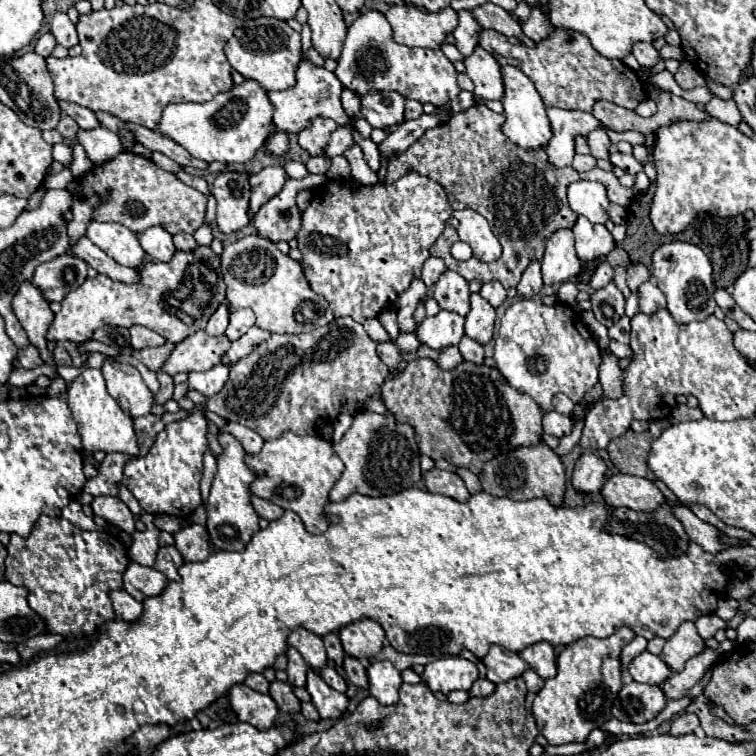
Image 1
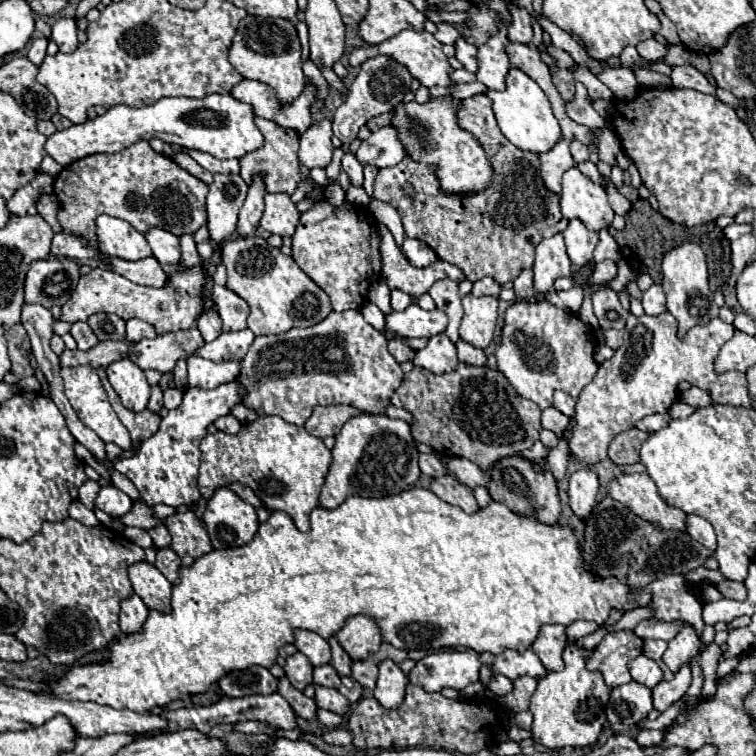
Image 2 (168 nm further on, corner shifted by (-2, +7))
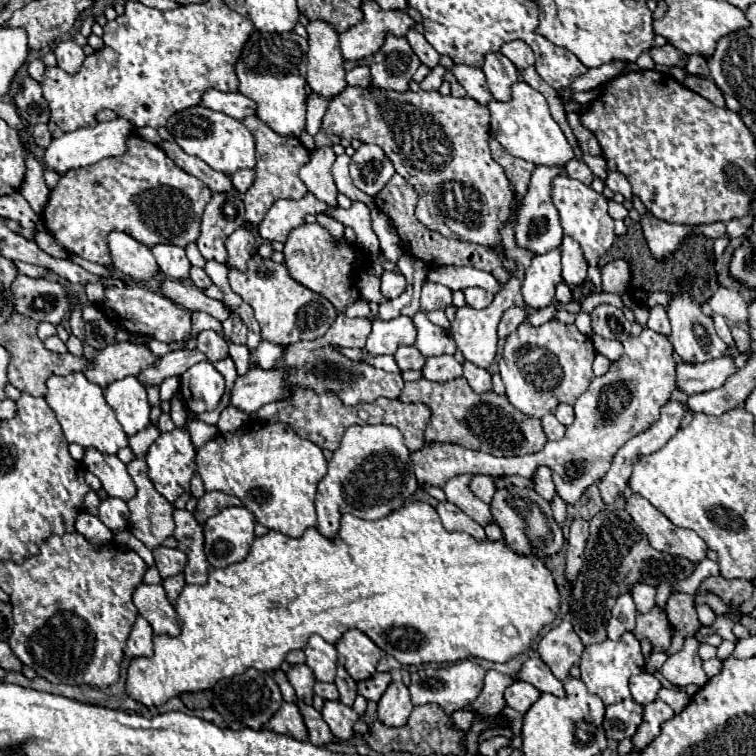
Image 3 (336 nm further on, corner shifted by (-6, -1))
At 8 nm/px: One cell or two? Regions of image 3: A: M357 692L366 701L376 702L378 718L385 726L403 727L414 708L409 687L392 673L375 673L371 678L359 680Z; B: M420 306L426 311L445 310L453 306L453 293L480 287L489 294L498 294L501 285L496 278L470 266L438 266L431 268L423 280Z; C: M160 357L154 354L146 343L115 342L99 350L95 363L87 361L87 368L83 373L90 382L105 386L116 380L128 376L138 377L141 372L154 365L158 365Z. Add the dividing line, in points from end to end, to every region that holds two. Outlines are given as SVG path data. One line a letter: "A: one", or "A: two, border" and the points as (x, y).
A: two, border (394, 679), (385, 687), (379, 700), (376, 702)
B: two, border (427, 278), (430, 282), (442, 283), (453, 292)
C: one

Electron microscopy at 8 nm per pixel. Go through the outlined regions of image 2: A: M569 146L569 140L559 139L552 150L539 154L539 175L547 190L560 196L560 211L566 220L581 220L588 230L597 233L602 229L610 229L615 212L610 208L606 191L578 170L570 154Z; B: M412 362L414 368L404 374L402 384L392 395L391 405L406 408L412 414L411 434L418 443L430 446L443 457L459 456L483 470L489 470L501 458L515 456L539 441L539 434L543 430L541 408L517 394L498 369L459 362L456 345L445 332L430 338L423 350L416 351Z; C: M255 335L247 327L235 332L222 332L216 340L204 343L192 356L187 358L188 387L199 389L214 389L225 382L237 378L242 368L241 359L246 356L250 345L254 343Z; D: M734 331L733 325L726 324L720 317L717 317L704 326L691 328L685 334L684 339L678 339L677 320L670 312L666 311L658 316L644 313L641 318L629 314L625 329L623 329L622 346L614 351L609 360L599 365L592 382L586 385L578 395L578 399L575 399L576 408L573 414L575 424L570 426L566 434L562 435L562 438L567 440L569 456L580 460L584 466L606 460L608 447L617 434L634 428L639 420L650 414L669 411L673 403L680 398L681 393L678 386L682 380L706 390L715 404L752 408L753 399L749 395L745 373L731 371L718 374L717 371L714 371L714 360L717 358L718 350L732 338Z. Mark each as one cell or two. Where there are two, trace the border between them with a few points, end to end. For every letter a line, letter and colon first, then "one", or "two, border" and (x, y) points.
A: two, border (575, 165), (572, 165), (561, 176), (559, 194)
B: two, border (460, 362), (453, 370), (443, 373), (433, 373), (419, 365), (414, 366)
C: two, border (192, 355), (197, 355), (211, 361), (240, 359)
D: one

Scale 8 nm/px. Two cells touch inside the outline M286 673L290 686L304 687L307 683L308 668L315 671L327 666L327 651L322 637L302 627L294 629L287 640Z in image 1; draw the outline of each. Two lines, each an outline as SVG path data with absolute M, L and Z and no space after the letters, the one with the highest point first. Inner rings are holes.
M302 627L294 629L288 637L287 646L299 651L309 668L315 669L315 671L322 670L327 666L329 658L323 639L312 631Z
M287 646L286 656L288 658L286 668L286 673L288 674L287 682L290 686L306 686L309 666L306 664L304 657L291 646Z

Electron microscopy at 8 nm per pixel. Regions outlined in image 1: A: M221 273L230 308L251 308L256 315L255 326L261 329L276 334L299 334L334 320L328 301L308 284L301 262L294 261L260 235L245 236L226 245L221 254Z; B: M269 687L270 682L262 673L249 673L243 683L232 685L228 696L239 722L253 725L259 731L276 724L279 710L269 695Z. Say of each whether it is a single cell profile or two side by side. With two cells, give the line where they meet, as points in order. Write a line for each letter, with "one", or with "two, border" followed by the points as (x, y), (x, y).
A: one
B: two, border (243, 683), (258, 692), (268, 694)

